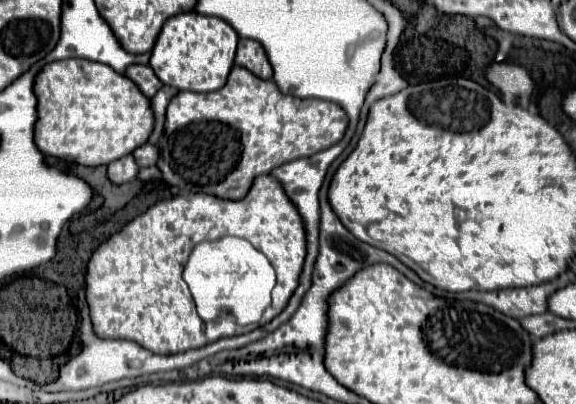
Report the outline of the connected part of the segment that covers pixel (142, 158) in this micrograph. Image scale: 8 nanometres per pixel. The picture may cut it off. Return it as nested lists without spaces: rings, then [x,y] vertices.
[[[142,144],[142,146],[138,146],[138,148],[132,152],[132,156],[134,156],[134,160],[136,160],[136,164],[138,164],[140,168],[156,166],[158,150],[156,150],[156,146],[152,146],[152,144]]]

